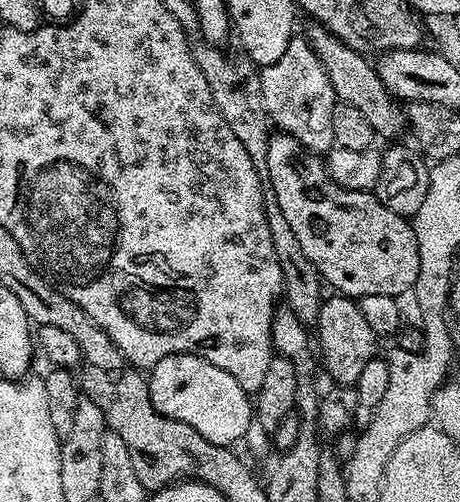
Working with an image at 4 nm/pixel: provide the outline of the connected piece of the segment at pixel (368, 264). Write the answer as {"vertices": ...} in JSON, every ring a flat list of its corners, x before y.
{"vertices":[[274,133,267,148,267,186,275,196,279,208,283,208,283,216,287,224,295,232,299,245,303,248,303,256,311,260,311,264,321,275,326,287,334,286,336,293,359,300,363,296,391,296,397,298,401,294,408,295,419,276,419,248,417,237,410,219,400,218,391,208,383,208,376,193,369,190,348,190,338,186,329,176,324,165,317,164,313,170,314,155,299,144,289,134]]}

